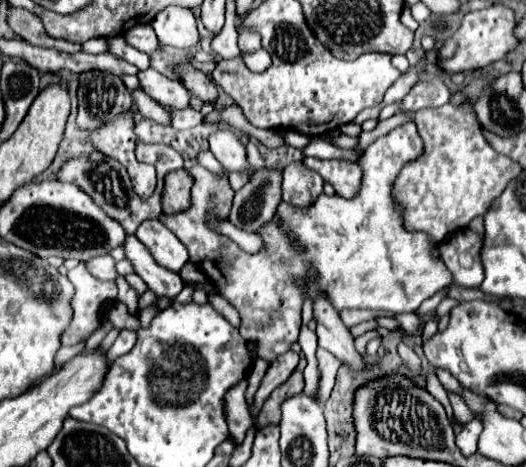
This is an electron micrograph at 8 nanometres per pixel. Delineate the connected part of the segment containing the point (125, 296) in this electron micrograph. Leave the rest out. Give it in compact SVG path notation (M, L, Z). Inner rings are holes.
M117 276L117 288L119 288L119 294L117 294L117 300L119 302L123 302L123 304L127 304L127 308L129 308L129 314L133 314L135 310L137 310L137 302L139 302L139 298L137 298L137 292L127 284L127 280L123 278L123 276Z

